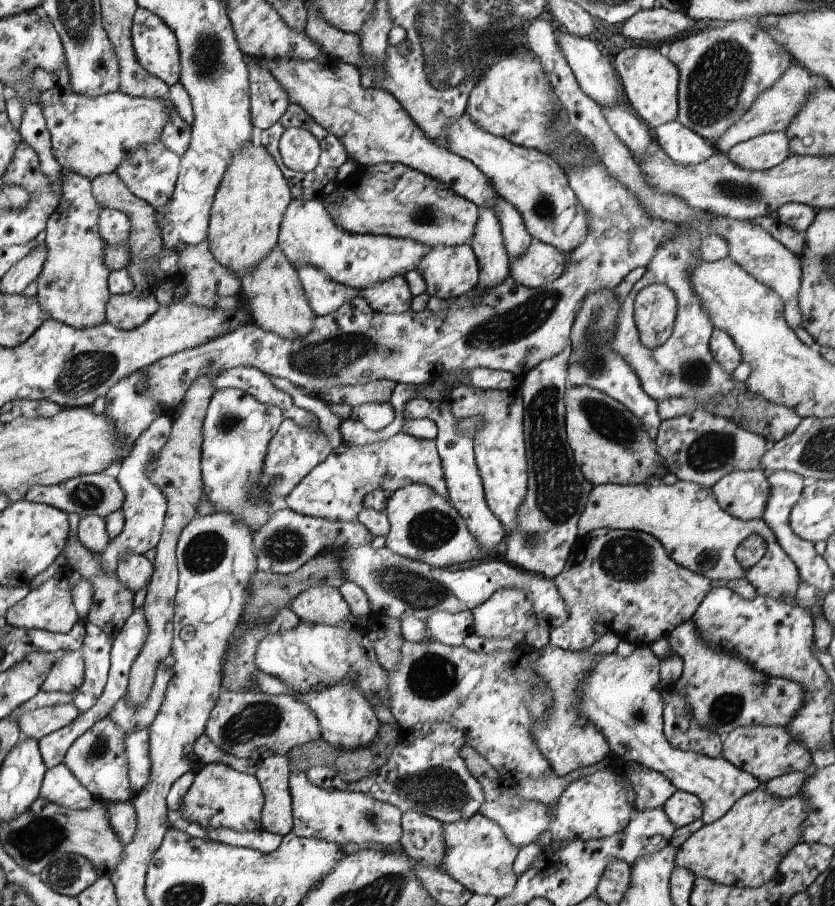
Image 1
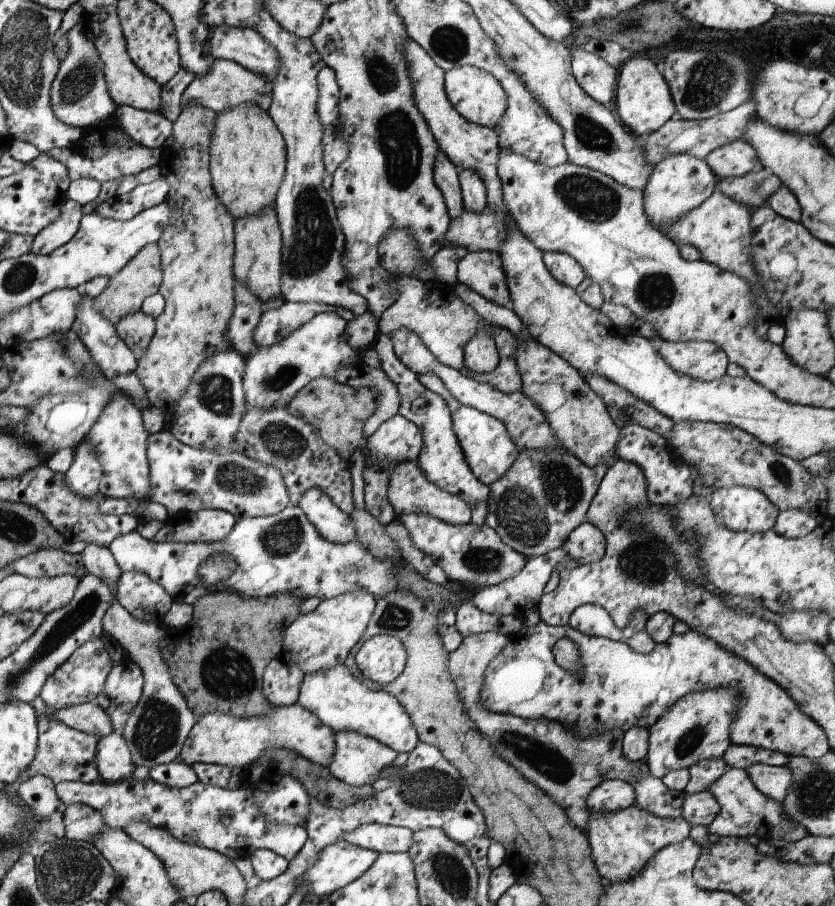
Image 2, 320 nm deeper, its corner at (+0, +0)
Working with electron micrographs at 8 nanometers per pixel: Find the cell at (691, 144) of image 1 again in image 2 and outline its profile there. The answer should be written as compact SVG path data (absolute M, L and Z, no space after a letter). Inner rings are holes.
M689 154L664 157L654 168L643 190L643 209L655 229L664 229L700 206L715 191L717 176L704 159Z

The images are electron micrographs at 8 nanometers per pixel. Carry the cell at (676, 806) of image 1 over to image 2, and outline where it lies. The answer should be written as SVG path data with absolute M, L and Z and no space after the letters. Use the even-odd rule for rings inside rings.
M702 791L698 794L687 795L682 807L682 818L691 826L712 824L718 816L720 807L712 791Z

